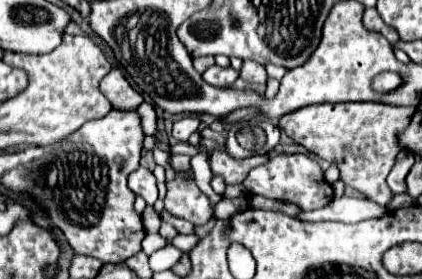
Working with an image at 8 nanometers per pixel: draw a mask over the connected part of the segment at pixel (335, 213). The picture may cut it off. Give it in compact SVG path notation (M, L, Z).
M338 197L330 205L316 211L302 211L296 219L300 221L342 221L342 223L360 223L366 219L378 219L386 213L386 207L374 205L368 199L360 197Z

